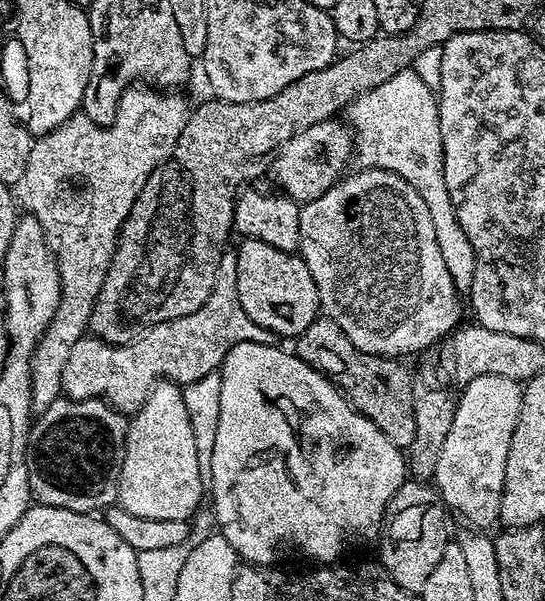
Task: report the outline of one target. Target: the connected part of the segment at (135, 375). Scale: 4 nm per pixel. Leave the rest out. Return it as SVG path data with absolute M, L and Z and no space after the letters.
M225 250L221 254L219 269L215 275L215 285L209 298L196 312L185 318L177 318L173 322L161 322L153 326L144 336L129 344L107 344L103 340L84 338L76 342L73 350L69 350L69 358L65 362L65 370L61 370L62 395L68 400L102 401L105 399L119 412L134 414L147 403L152 388L164 378L179 386L186 386L205 378L210 372L222 369L223 359L227 352L233 350L241 342L252 340L255 344L275 344L274 332L265 330L245 314L237 294L237 255L234 251Z

